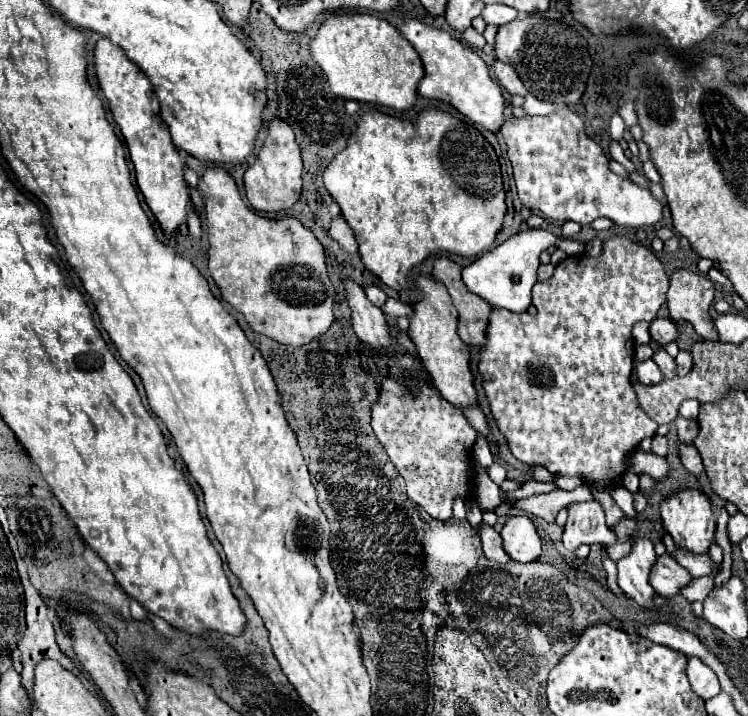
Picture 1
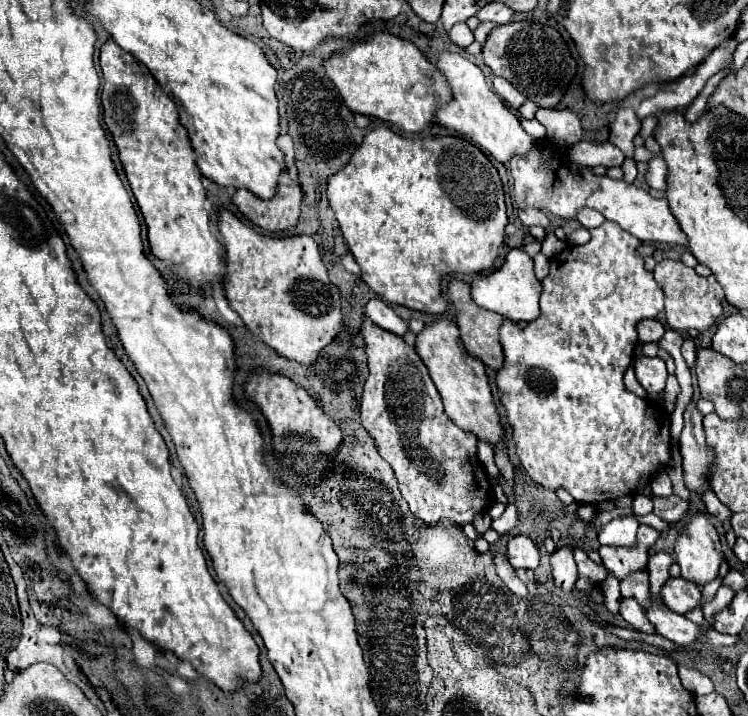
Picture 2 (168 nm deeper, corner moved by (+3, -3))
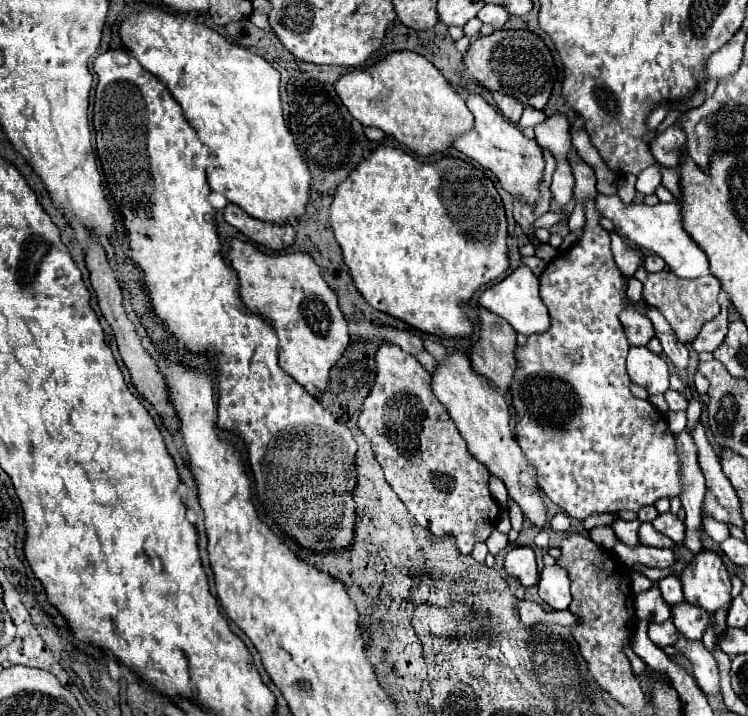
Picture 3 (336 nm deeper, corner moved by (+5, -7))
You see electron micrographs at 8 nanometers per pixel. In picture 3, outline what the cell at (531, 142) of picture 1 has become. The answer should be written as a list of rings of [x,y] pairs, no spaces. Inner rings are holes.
[[[597,195],[597,209],[601,211],[603,217],[611,219],[615,227],[629,237],[633,243],[637,243],[641,249],[649,249],[657,253],[665,265],[681,279],[697,279],[701,275],[709,275],[709,261],[707,255],[695,245],[695,241],[689,237],[689,233],[683,229],[683,219],[681,219],[681,203],[671,201],[671,203],[657,203],[653,207],[647,207],[645,203],[631,203],[623,205],[619,195]]]

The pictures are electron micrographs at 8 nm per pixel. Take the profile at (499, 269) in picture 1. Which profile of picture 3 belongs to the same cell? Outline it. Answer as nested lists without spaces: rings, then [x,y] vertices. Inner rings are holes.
[[[521,265],[511,275],[507,275],[501,283],[483,291],[481,293],[481,305],[487,311],[509,321],[517,333],[523,333],[527,337],[533,333],[545,333],[551,327],[551,317],[547,313],[545,303],[539,297],[539,279],[531,273],[531,269],[527,265]]]

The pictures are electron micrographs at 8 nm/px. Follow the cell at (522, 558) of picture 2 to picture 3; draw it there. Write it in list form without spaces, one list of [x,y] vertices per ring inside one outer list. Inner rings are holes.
[[[513,547],[505,557],[505,571],[511,577],[517,577],[525,589],[537,585],[539,571],[537,571],[533,549],[531,547]]]

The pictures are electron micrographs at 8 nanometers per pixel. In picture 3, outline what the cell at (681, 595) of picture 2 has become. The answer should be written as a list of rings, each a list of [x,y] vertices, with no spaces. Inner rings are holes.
[[[679,603],[671,607],[671,619],[679,633],[689,641],[701,641],[705,629],[713,623],[707,611],[689,603]]]

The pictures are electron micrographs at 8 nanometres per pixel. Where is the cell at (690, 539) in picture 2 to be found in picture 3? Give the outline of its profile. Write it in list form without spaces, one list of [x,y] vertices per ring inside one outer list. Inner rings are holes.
[[[701,551],[681,573],[685,601],[715,615],[719,609],[731,605],[731,579],[721,561],[713,551]]]

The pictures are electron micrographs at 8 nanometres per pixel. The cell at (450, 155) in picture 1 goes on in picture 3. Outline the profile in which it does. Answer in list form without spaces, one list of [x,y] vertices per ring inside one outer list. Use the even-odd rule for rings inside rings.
[[[377,147],[369,159],[365,159],[361,165],[357,165],[357,169],[347,177],[347,181],[343,181],[335,193],[335,199],[331,203],[331,211],[329,211],[329,221],[335,233],[337,243],[341,245],[343,251],[343,261],[355,281],[357,291],[363,295],[363,299],[377,311],[387,313],[395,319],[401,319],[403,323],[407,323],[409,327],[429,333],[429,335],[437,335],[441,339],[461,339],[461,337],[471,337],[473,335],[473,323],[469,321],[469,317],[463,313],[463,305],[467,305],[471,301],[471,297],[475,295],[475,291],[479,291],[483,285],[493,283],[495,279],[499,279],[507,269],[509,269],[509,257],[507,257],[507,221],[505,221],[505,209],[501,203],[501,197],[493,185],[491,179],[487,179],[487,175],[461,161],[461,159],[453,159],[453,157],[443,157],[439,159],[435,165],[423,165],[419,163],[413,155],[409,155],[403,149],[395,149],[395,147]]]

